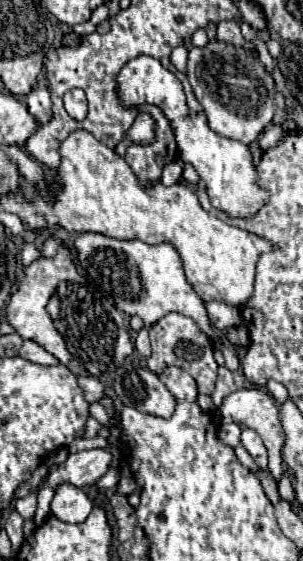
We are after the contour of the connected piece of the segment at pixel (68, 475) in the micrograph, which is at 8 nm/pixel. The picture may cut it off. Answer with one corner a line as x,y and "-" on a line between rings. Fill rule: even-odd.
89,449
73,453
67,457
67,461
53,467
43,487
37,491
39,505
35,511
35,525
41,525
49,517
49,503
59,483
71,483
75,487
93,485
99,477
103,477
111,469
111,465
113,455
107,449

